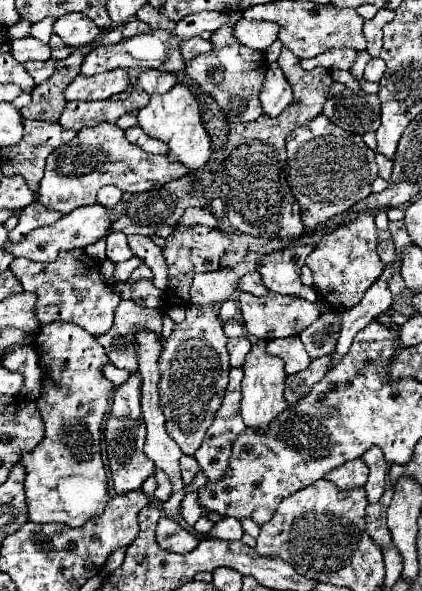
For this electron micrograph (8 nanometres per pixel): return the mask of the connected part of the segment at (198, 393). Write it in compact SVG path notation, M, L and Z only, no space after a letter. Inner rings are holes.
M186 307L186 319L178 323L172 335L164 341L160 367L160 405L166 417L166 429L178 443L184 455L194 455L202 445L204 433L220 409L228 385L228 351L226 333L214 307Z

